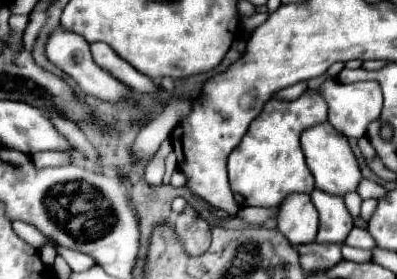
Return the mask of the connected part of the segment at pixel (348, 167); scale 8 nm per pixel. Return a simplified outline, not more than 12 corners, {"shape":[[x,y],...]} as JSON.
{"shape":[[326,121],[300,143],[318,189],[346,195],[362,173],[346,135]]}

